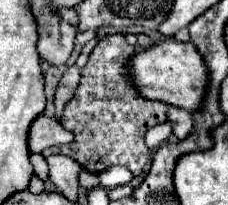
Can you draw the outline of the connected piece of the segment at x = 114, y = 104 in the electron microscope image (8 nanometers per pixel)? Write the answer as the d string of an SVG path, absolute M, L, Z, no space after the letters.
M108 35L104 39L98 41L98 45L94 47L88 63L84 69L80 69L80 83L76 87L74 97L66 103L64 113L62 113L62 127L74 133L74 141L62 147L50 147L46 149L42 155L54 155L54 153L62 153L72 157L76 163L80 163L84 169L88 169L90 173L100 173L112 165L124 165L132 171L132 175L140 175L146 161L148 161L148 147L144 145L144 133L166 121L166 111L164 111L164 103L160 101L150 101L144 99L140 95L136 95L136 91L132 91L132 87L128 87L128 79L124 79L124 59L128 59L128 55L134 53L134 47L126 43L124 35Z

